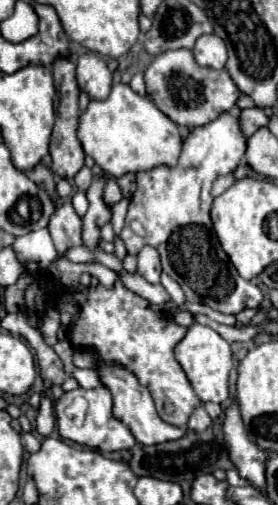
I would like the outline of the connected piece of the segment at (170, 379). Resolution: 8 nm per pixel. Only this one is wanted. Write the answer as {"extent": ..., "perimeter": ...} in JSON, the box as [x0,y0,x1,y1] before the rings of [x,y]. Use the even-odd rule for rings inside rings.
{"extent":[70,281,202,427],"perimeter":[[[116,281],[112,289],[102,285],[90,287],[88,301],[70,327],[70,341],[76,347],[94,349],[108,363],[126,365],[150,391],[158,415],[170,425],[186,427],[192,411],[202,405],[180,363],[174,359],[174,347],[182,341],[186,331],[186,327],[180,327],[178,323],[164,319],[158,311],[152,311],[146,299]]]}

